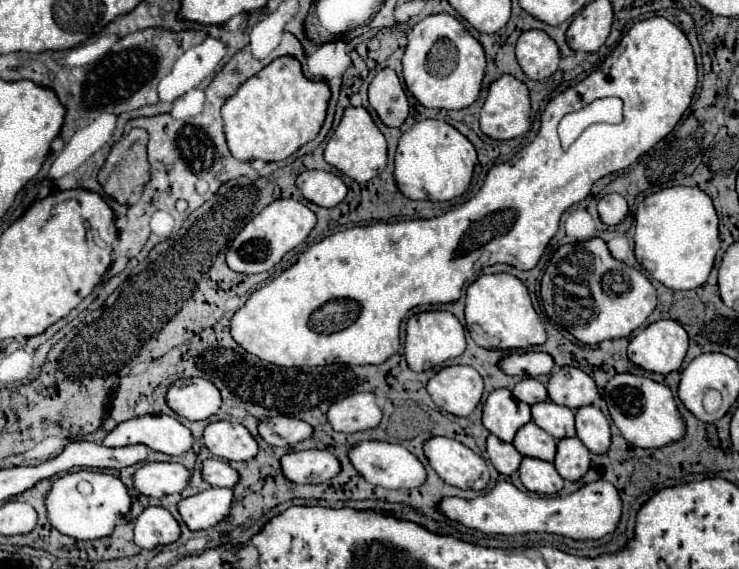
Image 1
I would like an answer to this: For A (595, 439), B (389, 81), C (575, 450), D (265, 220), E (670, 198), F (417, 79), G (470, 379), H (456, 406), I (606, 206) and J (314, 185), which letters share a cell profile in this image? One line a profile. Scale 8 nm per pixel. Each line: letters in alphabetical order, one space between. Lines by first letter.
A
B
C
D
E
F
G H
I
J

